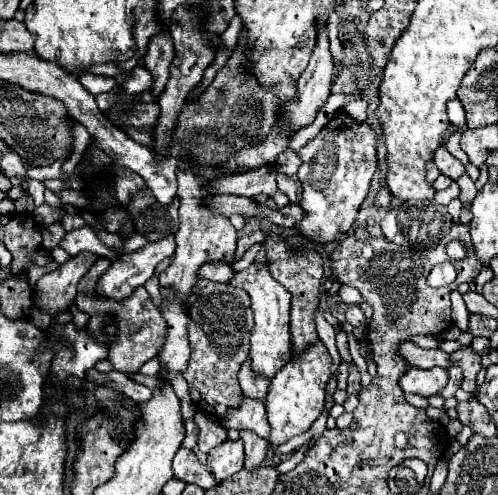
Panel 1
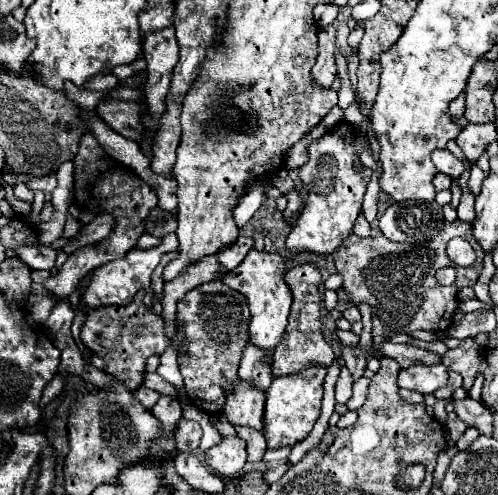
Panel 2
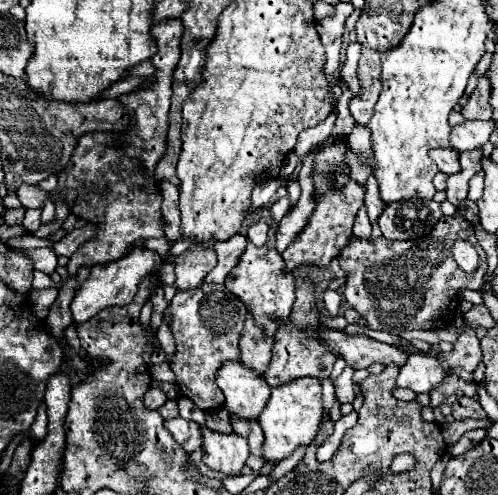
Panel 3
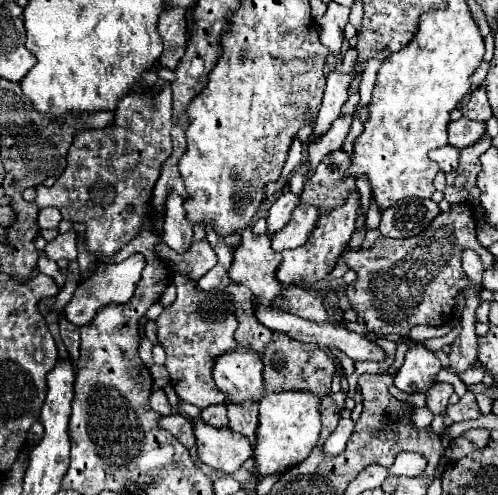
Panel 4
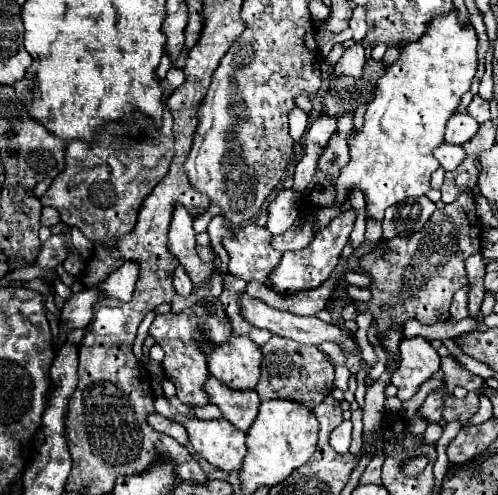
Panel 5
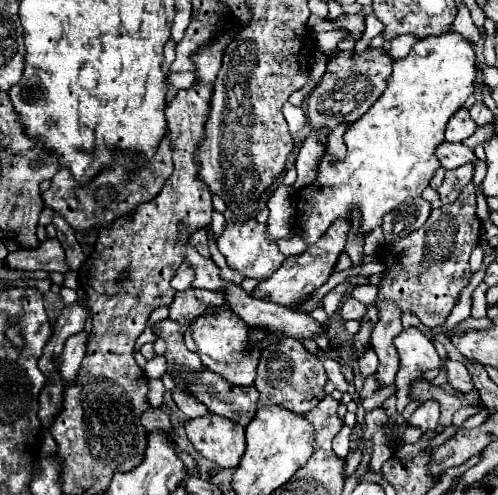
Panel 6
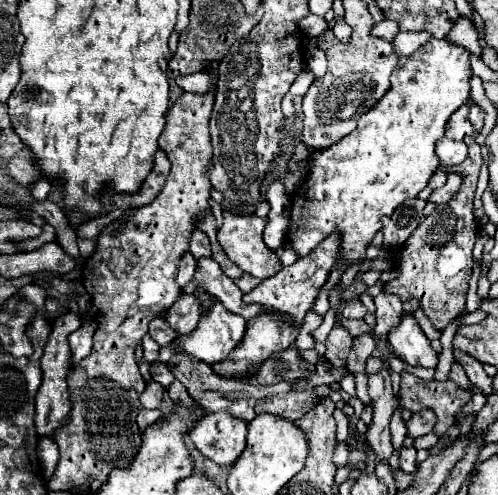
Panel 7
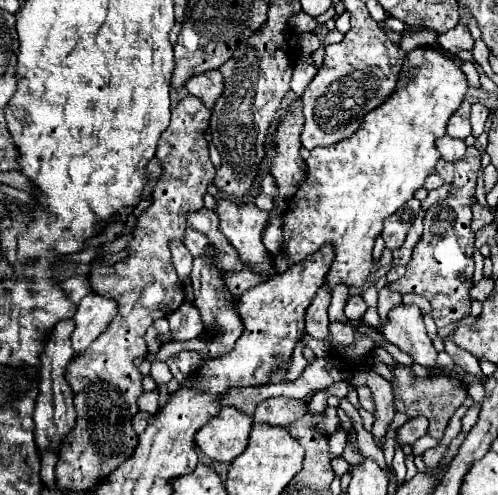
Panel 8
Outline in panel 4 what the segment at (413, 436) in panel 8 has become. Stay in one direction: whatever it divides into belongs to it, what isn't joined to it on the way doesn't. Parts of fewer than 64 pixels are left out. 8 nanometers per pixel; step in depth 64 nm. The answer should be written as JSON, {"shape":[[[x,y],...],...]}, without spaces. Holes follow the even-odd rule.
{"shape":[[[434,384],[428,392],[426,392],[426,408],[436,416],[442,414],[448,406],[448,398],[452,396],[452,386],[450,384]]]}

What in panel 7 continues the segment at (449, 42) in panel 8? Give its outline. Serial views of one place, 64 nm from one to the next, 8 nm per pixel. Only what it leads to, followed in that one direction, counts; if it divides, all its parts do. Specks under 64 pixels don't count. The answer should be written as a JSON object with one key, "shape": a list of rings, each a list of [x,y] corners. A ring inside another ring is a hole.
{"shape":[[[458,18],[454,28],[448,32],[446,40],[452,40],[452,44],[462,44],[462,48],[468,48],[474,54],[480,54],[478,32],[474,30],[474,26],[468,18]]]}

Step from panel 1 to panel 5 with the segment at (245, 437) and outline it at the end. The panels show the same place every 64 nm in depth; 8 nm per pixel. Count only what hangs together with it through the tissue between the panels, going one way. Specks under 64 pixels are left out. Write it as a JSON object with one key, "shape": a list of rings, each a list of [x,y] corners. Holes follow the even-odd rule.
{"shape":[[[208,376],[206,384],[204,384],[204,390],[210,396],[210,404],[218,406],[222,416],[232,426],[246,432],[252,426],[252,422],[256,420],[258,406],[260,406],[256,390],[236,392],[234,388],[228,388],[226,384],[222,384],[220,380],[216,380],[212,376]]]}

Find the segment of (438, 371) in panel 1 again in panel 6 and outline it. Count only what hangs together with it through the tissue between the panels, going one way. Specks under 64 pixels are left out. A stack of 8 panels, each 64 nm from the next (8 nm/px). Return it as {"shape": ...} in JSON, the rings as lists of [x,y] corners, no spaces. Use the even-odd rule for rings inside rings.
{"shape":[[[404,328],[400,332],[400,336],[396,336],[394,346],[400,356],[400,370],[396,374],[398,402],[396,402],[396,416],[394,416],[394,420],[388,422],[388,426],[394,428],[394,432],[398,434],[396,440],[400,440],[400,436],[404,434],[404,428],[406,428],[406,420],[402,418],[402,410],[410,402],[408,388],[410,388],[412,380],[420,378],[420,374],[426,370],[440,368],[442,358],[438,356],[430,338],[426,338],[426,334],[420,332],[418,328]]]}

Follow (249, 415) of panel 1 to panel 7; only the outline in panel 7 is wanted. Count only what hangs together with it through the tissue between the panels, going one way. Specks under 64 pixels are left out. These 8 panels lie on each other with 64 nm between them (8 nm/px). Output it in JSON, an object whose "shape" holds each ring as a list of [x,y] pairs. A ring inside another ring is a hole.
{"shape":[[[196,286],[194,294],[202,300],[202,306],[204,306],[204,308],[212,308],[212,306],[214,306],[214,308],[212,308],[206,316],[200,318],[198,328],[196,328],[190,336],[180,336],[180,338],[176,338],[174,342],[170,342],[170,346],[160,348],[160,360],[162,360],[162,362],[168,362],[170,356],[176,352],[176,348],[182,348],[186,354],[192,354],[192,356],[196,356],[196,358],[202,358],[206,364],[214,366],[216,362],[228,358],[228,354],[240,344],[240,340],[242,340],[242,336],[244,336],[244,332],[246,332],[246,320],[244,320],[242,316],[236,316],[236,314],[228,312],[222,304],[218,304],[218,298],[214,298],[212,294],[208,294],[202,286]]]}

